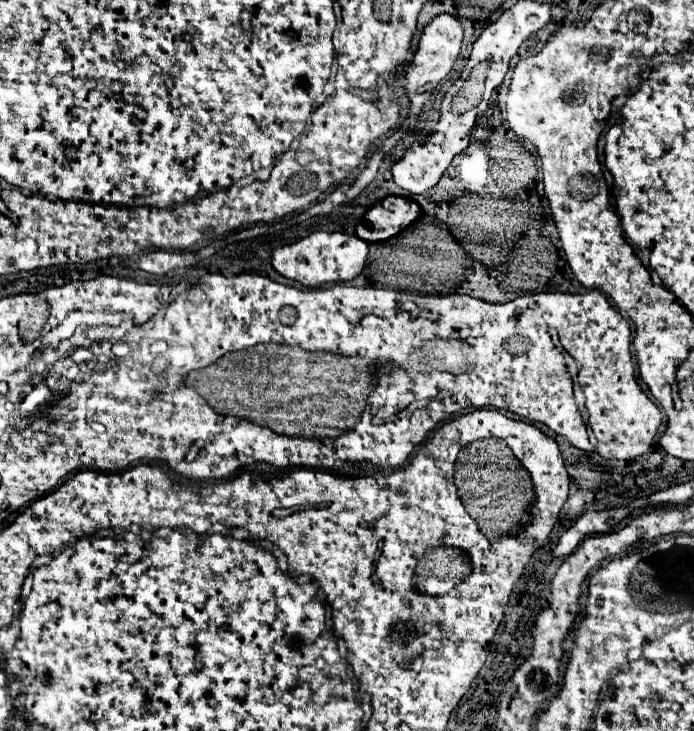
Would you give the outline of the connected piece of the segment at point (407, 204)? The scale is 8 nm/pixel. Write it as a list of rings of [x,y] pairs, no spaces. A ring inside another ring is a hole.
[[[386,197],[378,201],[356,225],[356,235],[368,243],[386,241],[420,217],[420,207],[412,199]]]

